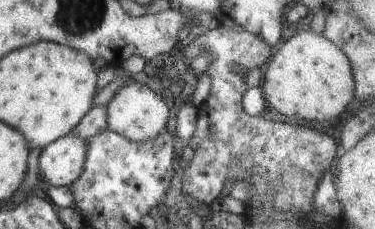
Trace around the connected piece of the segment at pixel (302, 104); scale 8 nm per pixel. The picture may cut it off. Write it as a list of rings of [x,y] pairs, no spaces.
[[[300,31],[284,41],[280,48],[271,55],[264,65],[262,65],[262,88],[265,100],[270,108],[274,108],[278,113],[286,117],[295,117],[302,121],[316,121],[327,124],[330,119],[341,121],[353,108],[353,91],[355,81],[353,73],[345,53],[336,47],[329,39],[323,35],[311,31]]]

